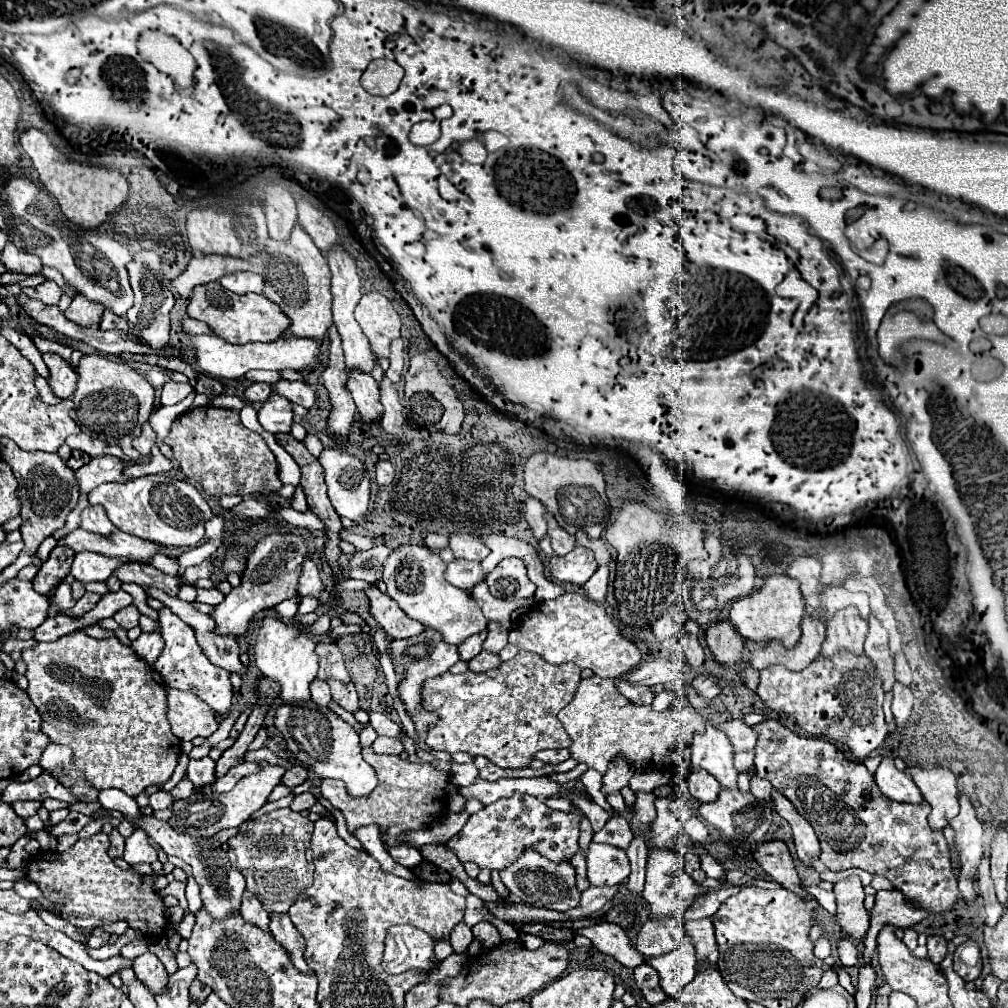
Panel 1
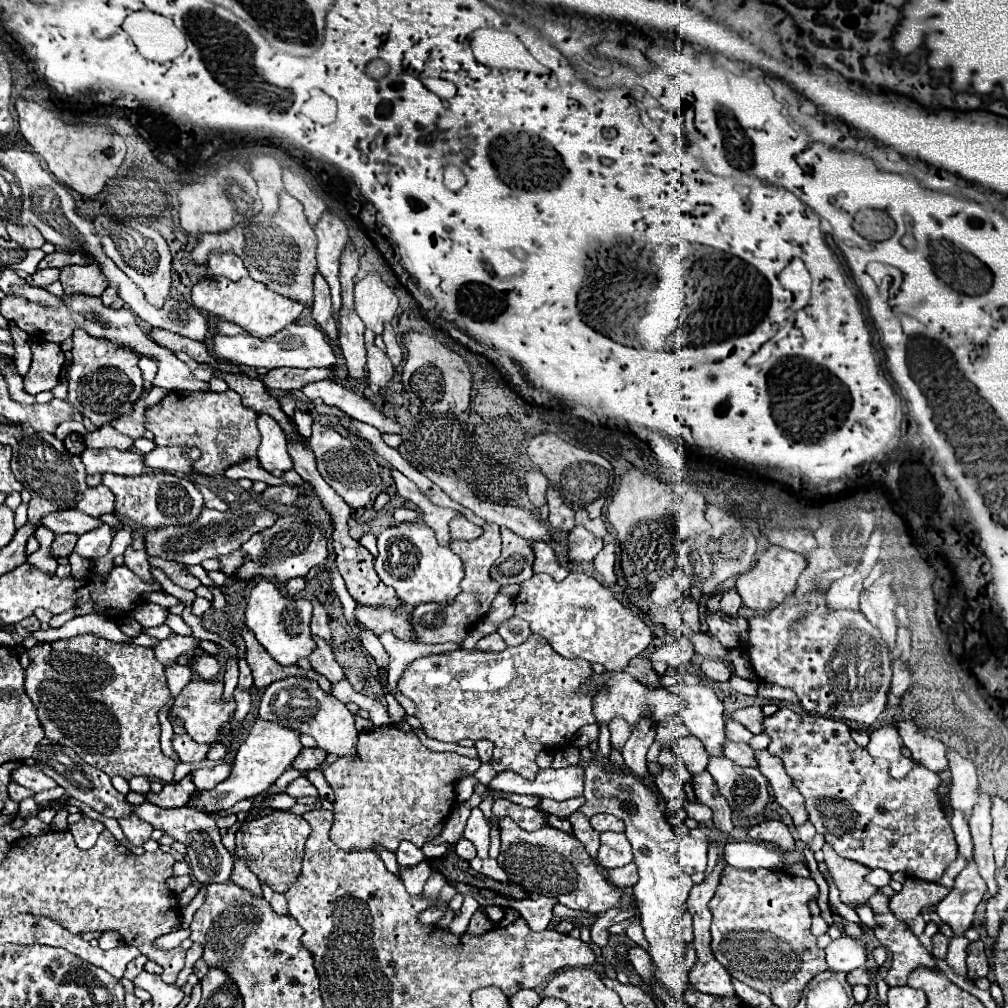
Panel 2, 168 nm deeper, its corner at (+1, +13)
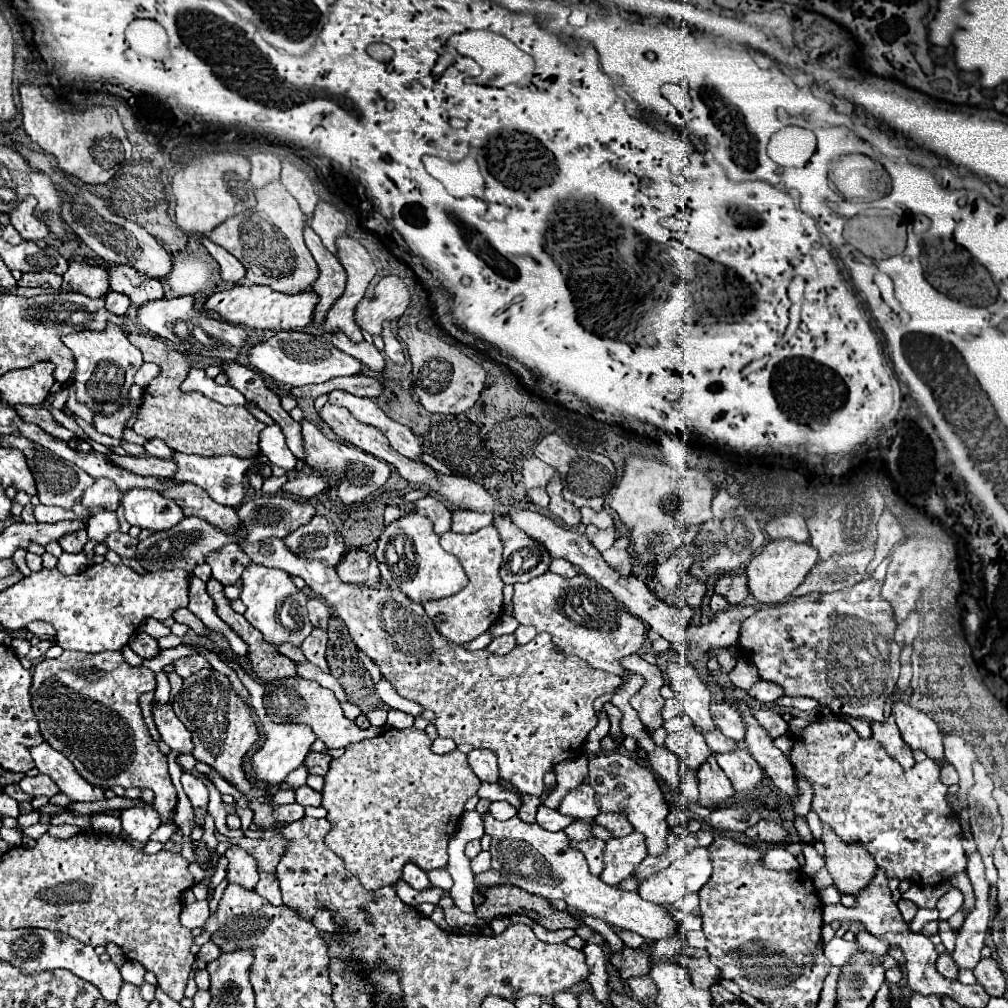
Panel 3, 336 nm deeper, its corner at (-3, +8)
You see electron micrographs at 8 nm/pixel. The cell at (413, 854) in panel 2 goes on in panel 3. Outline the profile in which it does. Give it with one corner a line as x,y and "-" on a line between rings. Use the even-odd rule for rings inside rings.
408,863
402,871
402,879
416,891
424,891
424,889
430,889
432,883
428,879
428,875
420,869
420,867
414,867
412,863

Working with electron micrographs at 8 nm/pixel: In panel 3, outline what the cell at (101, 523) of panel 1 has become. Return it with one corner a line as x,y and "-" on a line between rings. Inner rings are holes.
94,479
94,483
84,491
82,505
88,509
110,509
116,511
122,493
110,479

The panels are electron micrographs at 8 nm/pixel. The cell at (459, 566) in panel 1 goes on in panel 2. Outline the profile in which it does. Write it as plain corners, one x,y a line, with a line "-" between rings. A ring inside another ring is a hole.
488,524
484,528
484,534
480,536
480,540
452,540
450,550
454,554
460,556
462,564
464,564
464,578
461,582
462,591
458,594
456,602
452,604
420,604
414,608
412,612
412,632
416,636
418,642
426,642
426,644
446,644
446,642
454,642
454,644
462,644
464,638
468,636
470,628
480,622
484,618
484,614
490,610
490,604
500,588
500,584
496,584
488,570
494,564
494,560
500,556
500,528
496,524

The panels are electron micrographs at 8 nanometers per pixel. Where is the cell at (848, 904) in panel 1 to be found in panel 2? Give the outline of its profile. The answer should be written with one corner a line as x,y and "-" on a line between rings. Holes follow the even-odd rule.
826,844
822,850
824,850
824,862
828,864
834,884
840,890
840,900
848,906
866,904
868,898
876,894
876,888
864,880
864,876
868,874
868,868
860,862
852,862
836,856
836,852
832,852
832,848
828,848

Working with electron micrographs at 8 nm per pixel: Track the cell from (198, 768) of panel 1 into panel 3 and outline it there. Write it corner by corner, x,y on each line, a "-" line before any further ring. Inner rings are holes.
152,701
152,715
154,715
154,721
156,721
156,727
158,727
162,741
170,749
174,749
178,753
190,753
192,751
192,735
176,717
170,701
164,705
156,705
156,701

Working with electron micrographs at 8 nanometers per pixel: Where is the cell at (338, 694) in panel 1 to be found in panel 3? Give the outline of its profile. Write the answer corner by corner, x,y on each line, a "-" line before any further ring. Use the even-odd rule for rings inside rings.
312,629
312,633
302,641
300,649
306,655
306,659
314,665
318,665
322,671
328,673
328,665
324,659
324,651
326,651
326,643
328,643
328,635
322,629

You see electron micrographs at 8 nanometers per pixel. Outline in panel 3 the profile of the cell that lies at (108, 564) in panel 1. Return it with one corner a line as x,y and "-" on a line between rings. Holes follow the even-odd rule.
100,509
98,513
94,513
86,525
86,531
88,531
88,537
102,543
104,537
112,531
116,531
120,527
118,519
116,519
116,513
114,511
108,511
108,509

